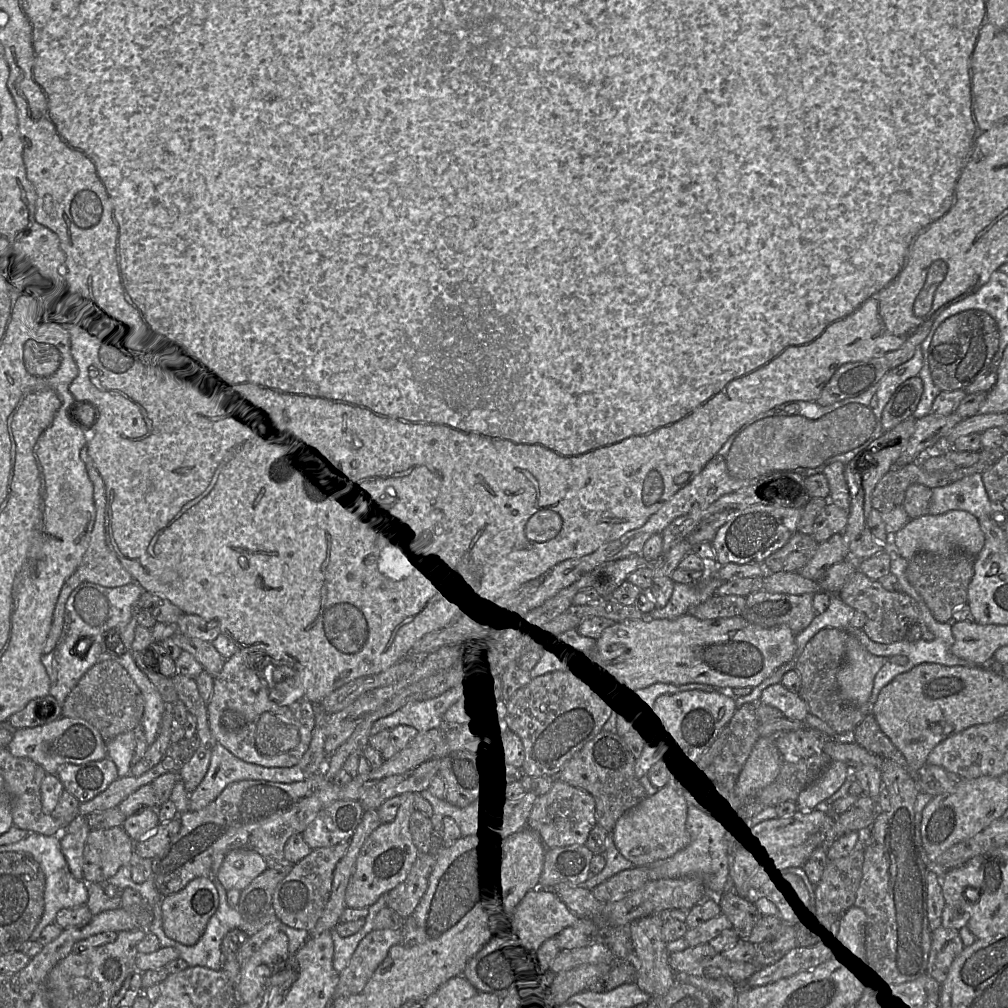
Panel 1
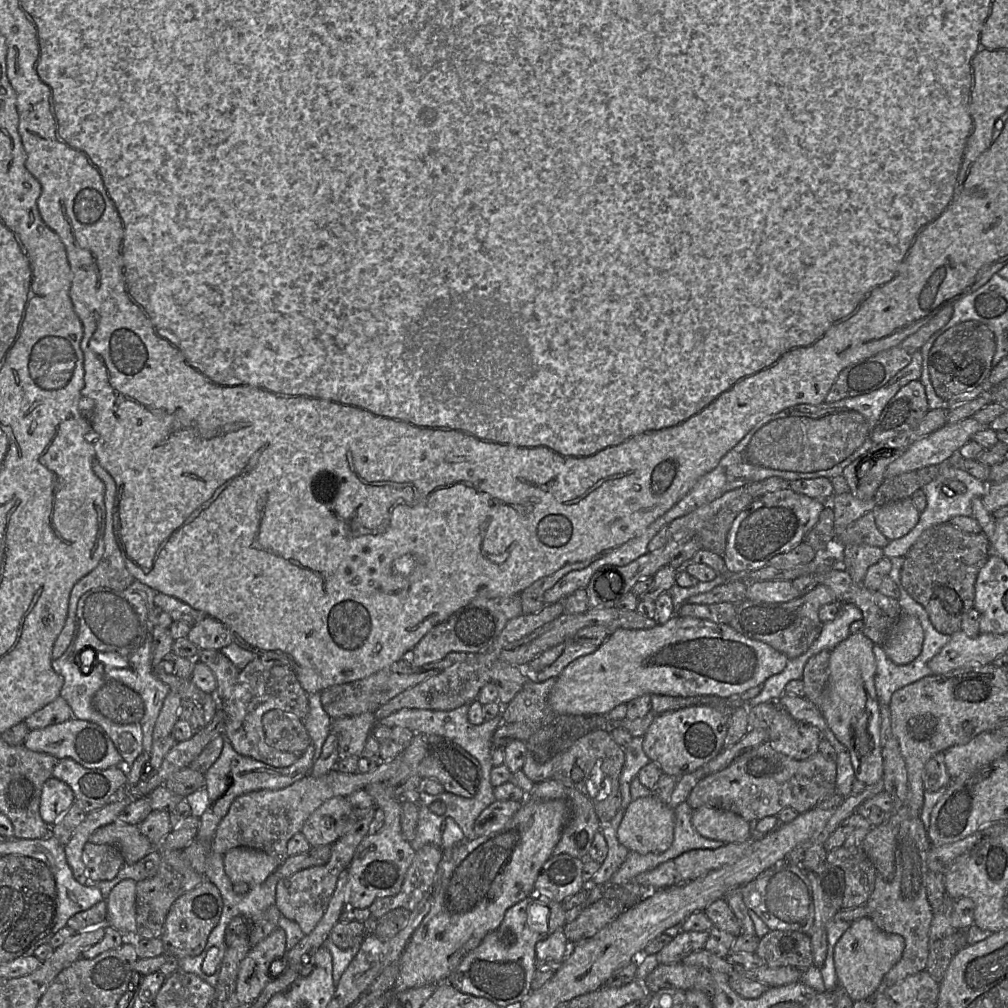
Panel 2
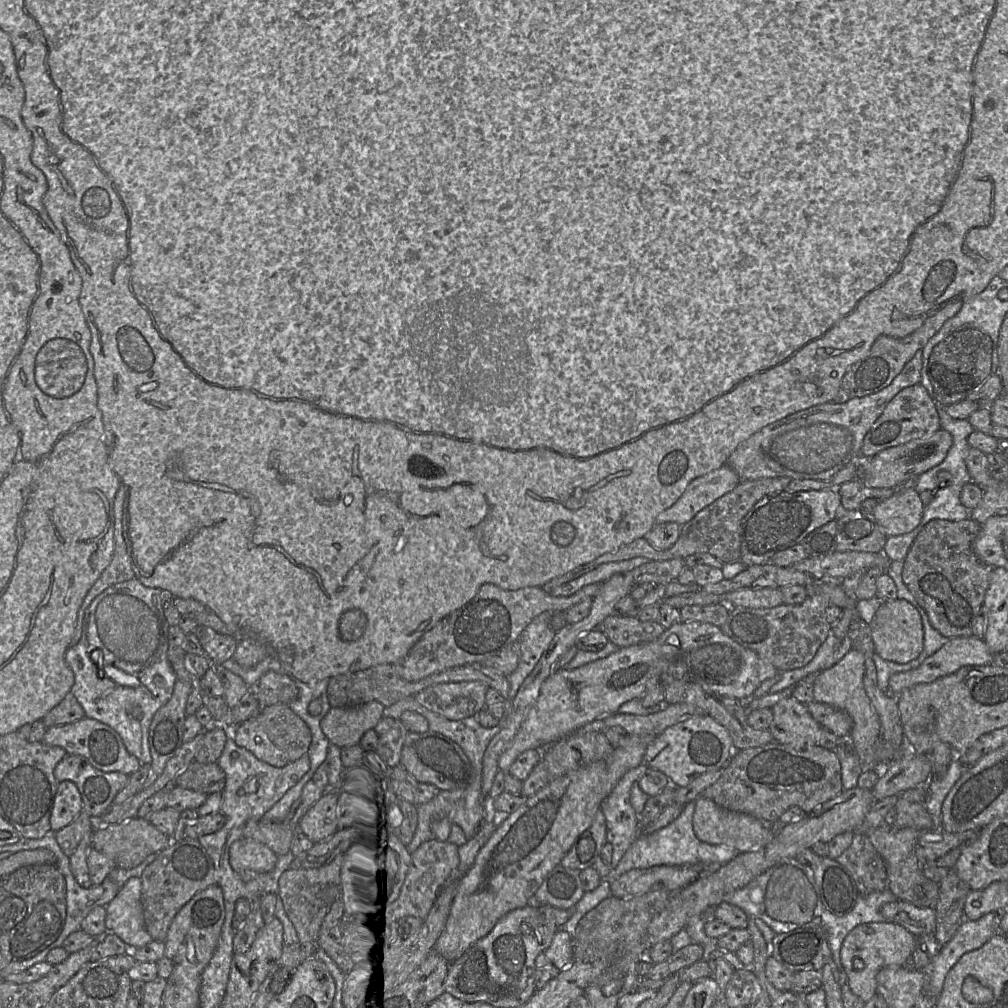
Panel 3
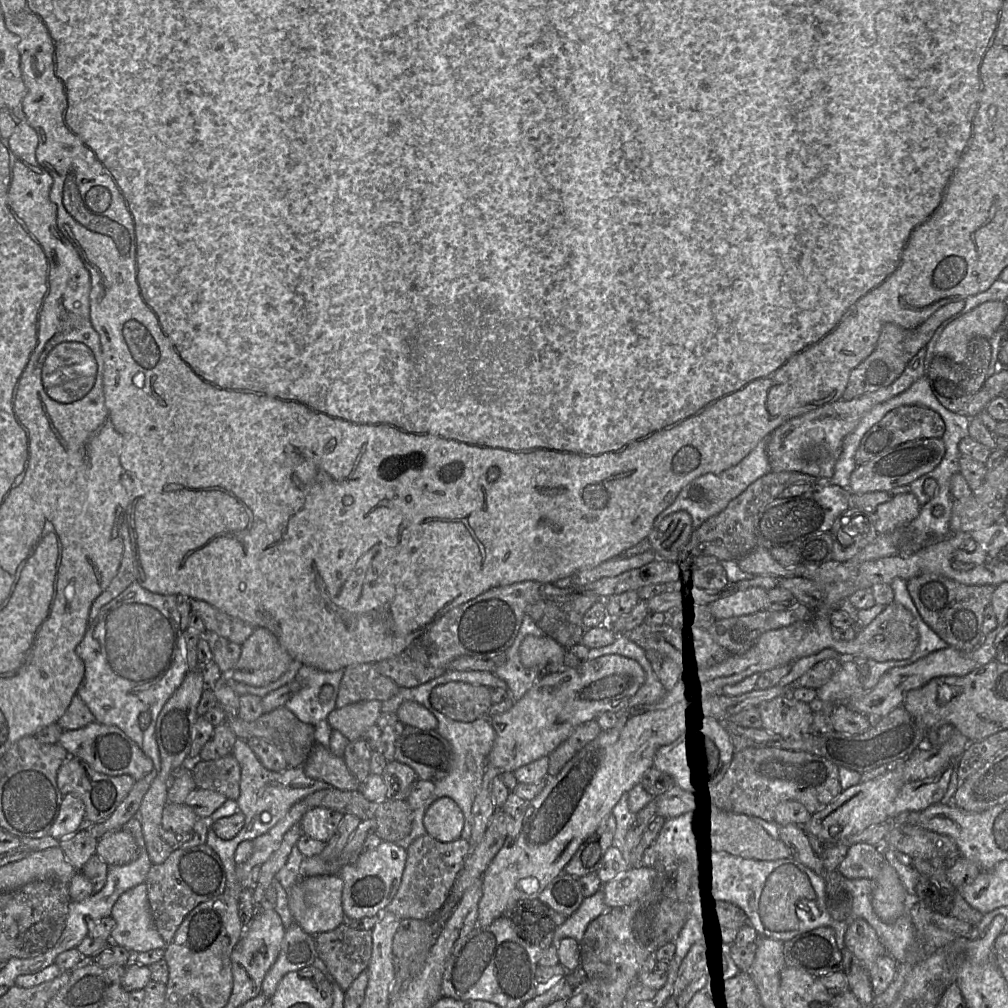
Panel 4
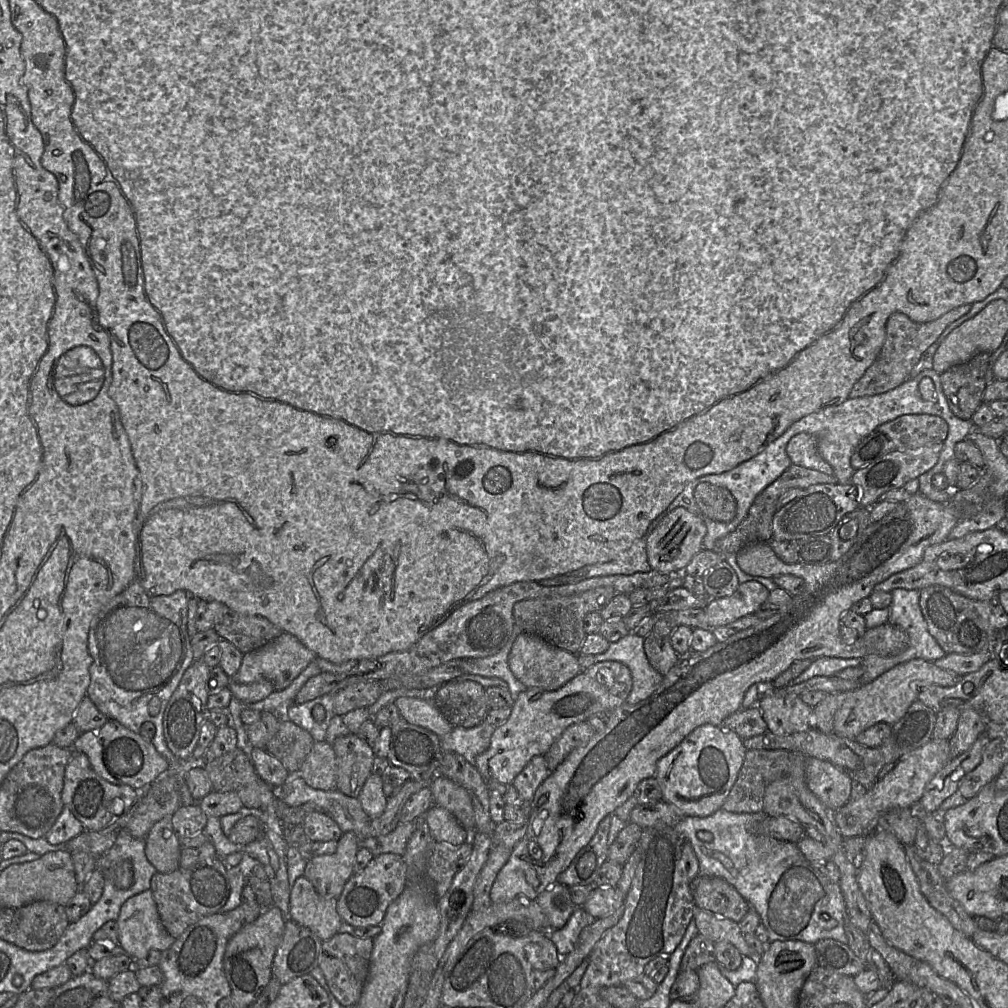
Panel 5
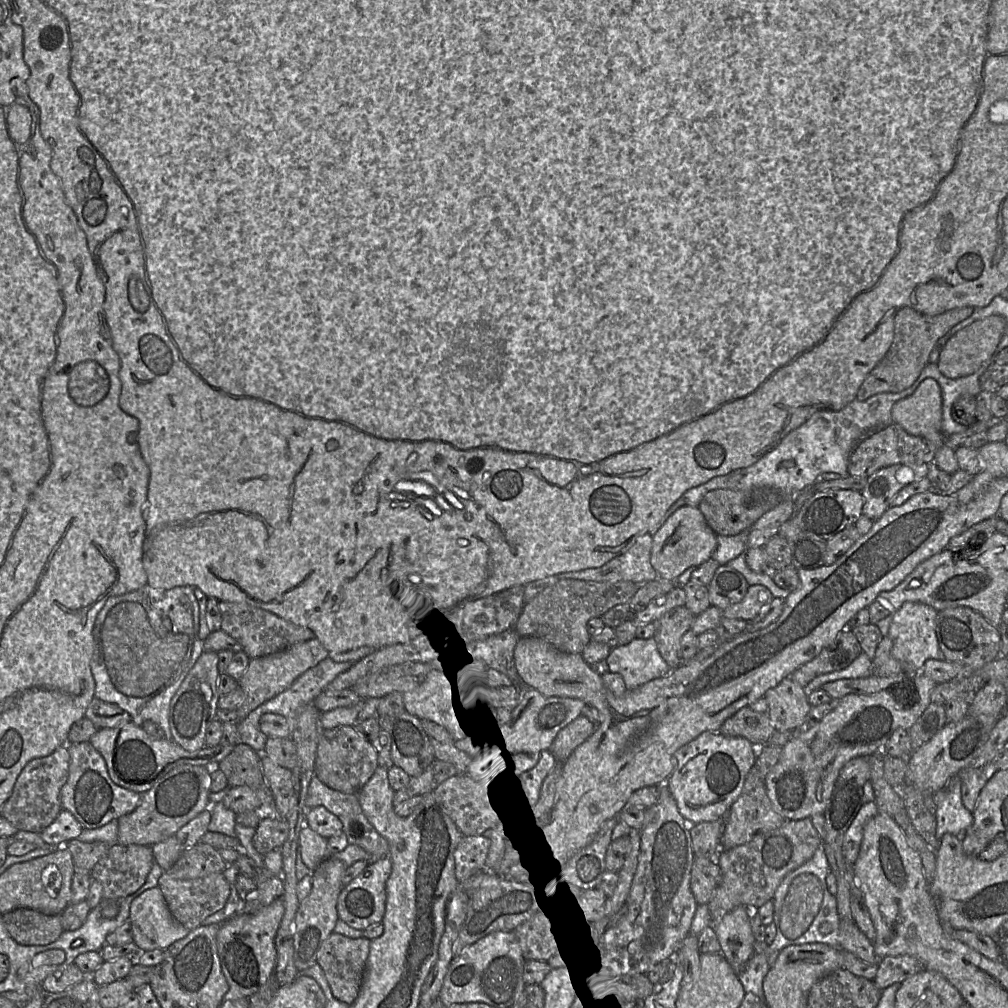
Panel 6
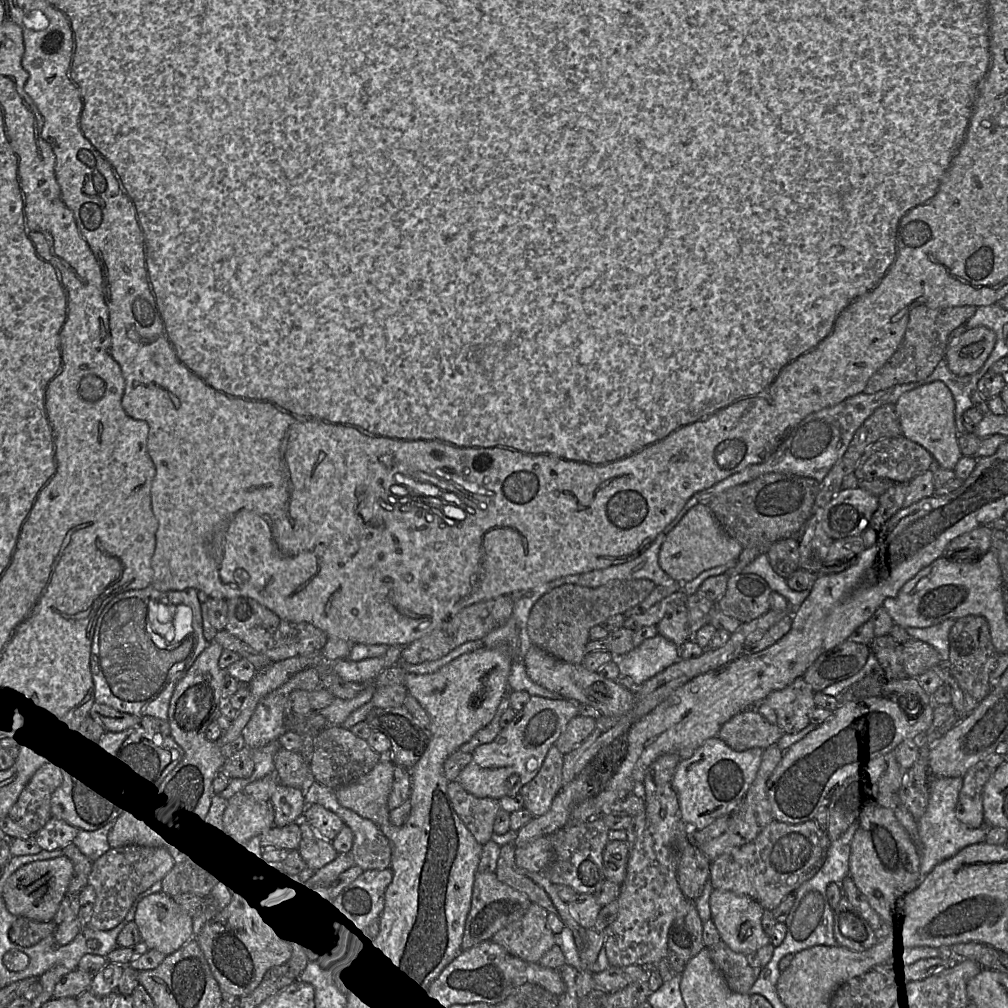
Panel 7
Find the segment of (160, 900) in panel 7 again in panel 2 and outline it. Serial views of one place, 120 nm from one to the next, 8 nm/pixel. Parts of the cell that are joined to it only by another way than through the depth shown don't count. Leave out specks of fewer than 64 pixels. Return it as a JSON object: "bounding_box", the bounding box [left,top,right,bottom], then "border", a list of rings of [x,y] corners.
{"bounding_box":[106,879,137,939],"border":[[[124,879],[112,888],[106,898],[106,924],[120,931],[127,939],[137,937],[136,883],[132,879]]]}

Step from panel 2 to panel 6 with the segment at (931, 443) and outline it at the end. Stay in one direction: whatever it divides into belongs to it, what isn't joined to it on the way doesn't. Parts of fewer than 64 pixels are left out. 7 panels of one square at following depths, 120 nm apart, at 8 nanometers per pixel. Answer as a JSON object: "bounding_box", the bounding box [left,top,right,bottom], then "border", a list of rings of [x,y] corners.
{"bounding_box":[861,464,928,521],"border":[[[895,464],[868,476],[861,491],[863,515],[873,521],[878,520],[890,508],[892,499],[901,489],[926,477],[928,471],[928,464]]]}

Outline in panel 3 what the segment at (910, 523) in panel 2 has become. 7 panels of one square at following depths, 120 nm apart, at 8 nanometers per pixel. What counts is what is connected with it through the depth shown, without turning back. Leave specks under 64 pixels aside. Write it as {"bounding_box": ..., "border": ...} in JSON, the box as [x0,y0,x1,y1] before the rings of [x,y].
{"bounding_box":[873,488,924,537],"border":[[[914,488],[900,489],[880,503],[873,513],[887,537],[913,531],[921,522],[924,505]]]}

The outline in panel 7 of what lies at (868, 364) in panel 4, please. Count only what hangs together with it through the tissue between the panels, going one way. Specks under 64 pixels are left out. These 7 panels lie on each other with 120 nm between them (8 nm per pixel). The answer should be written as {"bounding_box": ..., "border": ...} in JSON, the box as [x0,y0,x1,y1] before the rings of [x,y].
{"bounding_box":[864,305,980,394],"border":[[[919,305],[909,313],[904,338],[888,361],[868,380],[864,393],[873,394],[880,390],[910,382],[920,381],[932,374],[938,363],[944,359],[953,330],[964,325],[980,306],[955,306],[929,308]]]}

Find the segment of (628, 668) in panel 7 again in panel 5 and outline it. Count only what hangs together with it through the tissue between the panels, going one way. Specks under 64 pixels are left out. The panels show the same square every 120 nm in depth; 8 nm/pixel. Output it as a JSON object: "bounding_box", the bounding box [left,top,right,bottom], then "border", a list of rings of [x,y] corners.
{"bounding_box":[595,633,663,704],"border":[[[630,633],[610,644],[608,650],[595,655],[597,662],[619,661],[626,664],[632,676],[632,689],[626,699],[637,704],[648,698],[661,684],[663,676],[650,664],[645,650],[645,637]]]}

